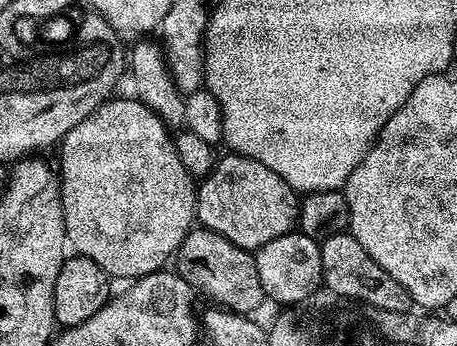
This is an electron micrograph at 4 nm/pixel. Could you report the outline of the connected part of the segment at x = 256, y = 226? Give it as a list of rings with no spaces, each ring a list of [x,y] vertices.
[[[225,153],[217,161],[216,166],[199,183],[196,192],[196,217],[207,230],[214,230],[226,236],[238,248],[257,251],[261,246],[270,244],[270,240],[278,240],[278,236],[293,233],[297,229],[300,216],[301,195],[292,189],[278,172],[270,172],[266,164],[258,164],[258,160],[250,160],[241,154]]]

